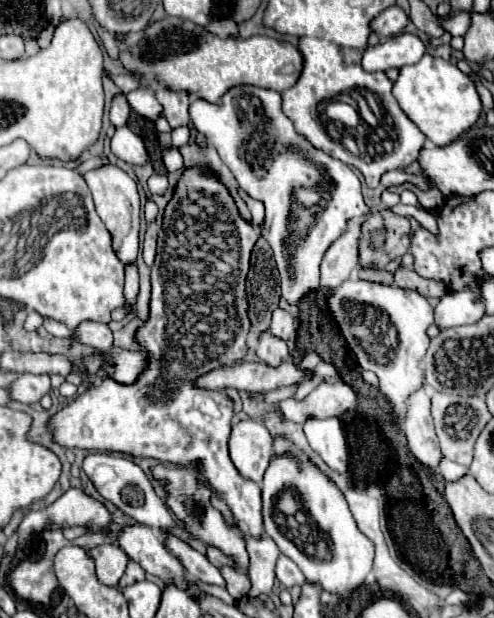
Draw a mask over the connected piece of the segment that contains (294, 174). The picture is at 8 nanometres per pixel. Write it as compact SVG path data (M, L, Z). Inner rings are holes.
M237 86L231 88L219 104L209 104L203 100L193 100L191 108L191 122L195 128L207 136L209 144L217 150L221 160L229 166L233 172L237 184L255 200L263 202L265 206L265 224L261 236L269 242L277 270L281 276L281 298L285 298L289 304L299 306L303 298L309 298L311 294L319 292L319 264L323 260L323 254L327 248L345 234L347 222L353 218L363 218L370 213L370 209L365 206L363 196L361 196L361 182L357 174L343 162L331 158L329 154L317 150L303 138L301 134L295 132L293 122L283 114L281 110L281 98L279 92L275 90L263 90L255 86ZM241 98L257 98L263 106L263 114L267 118L267 124L255 128L249 122L239 120L237 116L237 104ZM253 132L259 132L257 138L253 138ZM273 138L275 144L265 144L265 140ZM253 152L267 152L267 160L255 160ZM321 180L329 182L329 202L327 206L317 214L315 226L309 228L309 234L299 240L297 244L291 244L285 248L285 240L289 236L289 208L291 208L291 196L299 188L313 188L319 186Z

